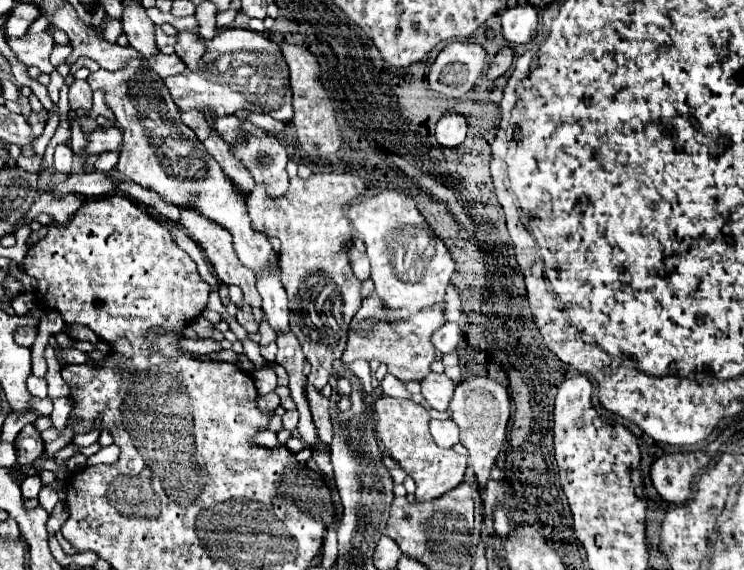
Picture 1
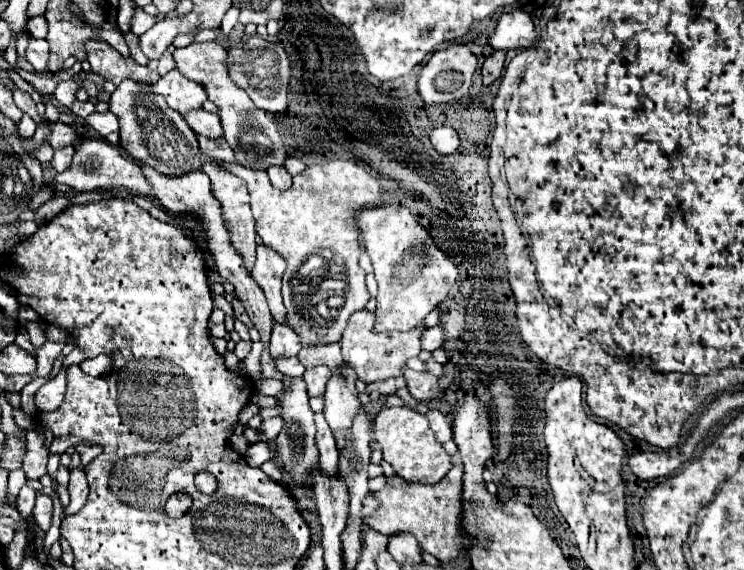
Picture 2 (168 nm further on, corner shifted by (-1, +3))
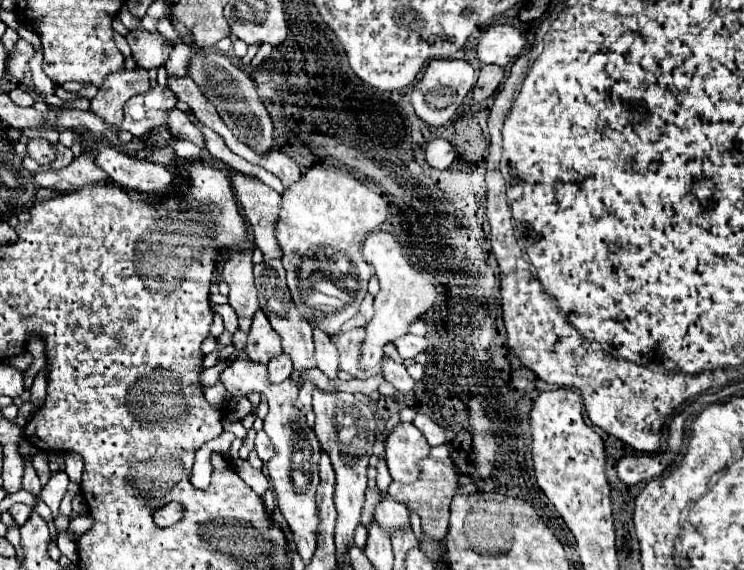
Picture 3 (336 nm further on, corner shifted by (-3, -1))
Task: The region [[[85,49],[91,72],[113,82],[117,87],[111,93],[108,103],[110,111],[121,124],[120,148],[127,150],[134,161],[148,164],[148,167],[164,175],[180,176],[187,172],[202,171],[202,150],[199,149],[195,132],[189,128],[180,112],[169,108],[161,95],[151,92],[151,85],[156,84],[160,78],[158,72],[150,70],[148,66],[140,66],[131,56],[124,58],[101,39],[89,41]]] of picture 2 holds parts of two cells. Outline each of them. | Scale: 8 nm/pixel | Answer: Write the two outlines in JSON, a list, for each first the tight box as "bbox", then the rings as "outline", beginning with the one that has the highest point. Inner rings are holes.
[{"bbox":[85,39,160,86],"outline":[[[101,39],[91,40],[85,45],[87,60],[91,64],[91,72],[102,76],[105,80],[119,86],[123,80],[135,80],[145,84],[156,84],[160,75],[148,66],[140,66],[131,56],[124,58],[107,42]]]},{"bbox":[109,80,202,176],"outline":[[[123,80],[109,98],[110,111],[121,124],[120,148],[133,156],[134,161],[148,164],[156,172],[169,176],[180,176],[187,172],[202,171],[199,143],[193,129],[175,110],[169,108],[161,95],[151,92],[151,85],[135,80]]]}]

